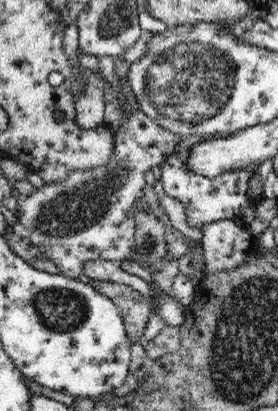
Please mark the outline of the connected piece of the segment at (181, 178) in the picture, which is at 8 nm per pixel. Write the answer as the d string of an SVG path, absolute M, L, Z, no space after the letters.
M189 149L183 150L176 156L170 155L161 166L161 179L167 196L182 202L188 224L193 228L199 228L201 224L215 222L215 220L239 220L243 207L252 203L251 199L247 197L247 186L249 186L247 182L251 178L251 171L255 170L257 165L243 168L237 172L226 172L218 178L209 179L187 171L187 163L185 163L187 153L189 153Z

